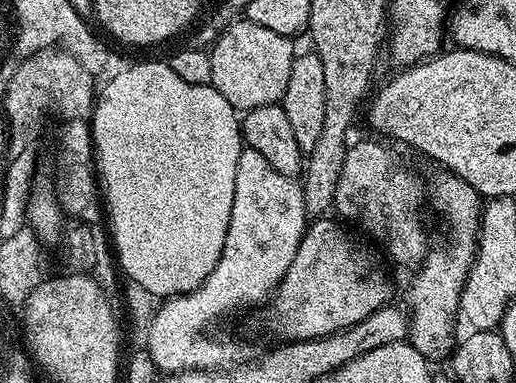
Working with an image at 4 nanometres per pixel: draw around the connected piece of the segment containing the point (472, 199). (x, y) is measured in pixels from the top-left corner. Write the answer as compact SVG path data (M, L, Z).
M438 172L438 177L431 181L431 201L441 212L445 225L449 228L449 242L442 249L430 248L421 262L413 282L409 285L409 335L408 344L419 351L425 360L436 363L440 357L448 358L455 348L453 341L453 324L458 324L459 310L461 307L461 292L465 286L465 280L469 274L469 268L473 262L473 256L477 254L477 232L481 222L483 201L463 179L459 179L451 172Z

